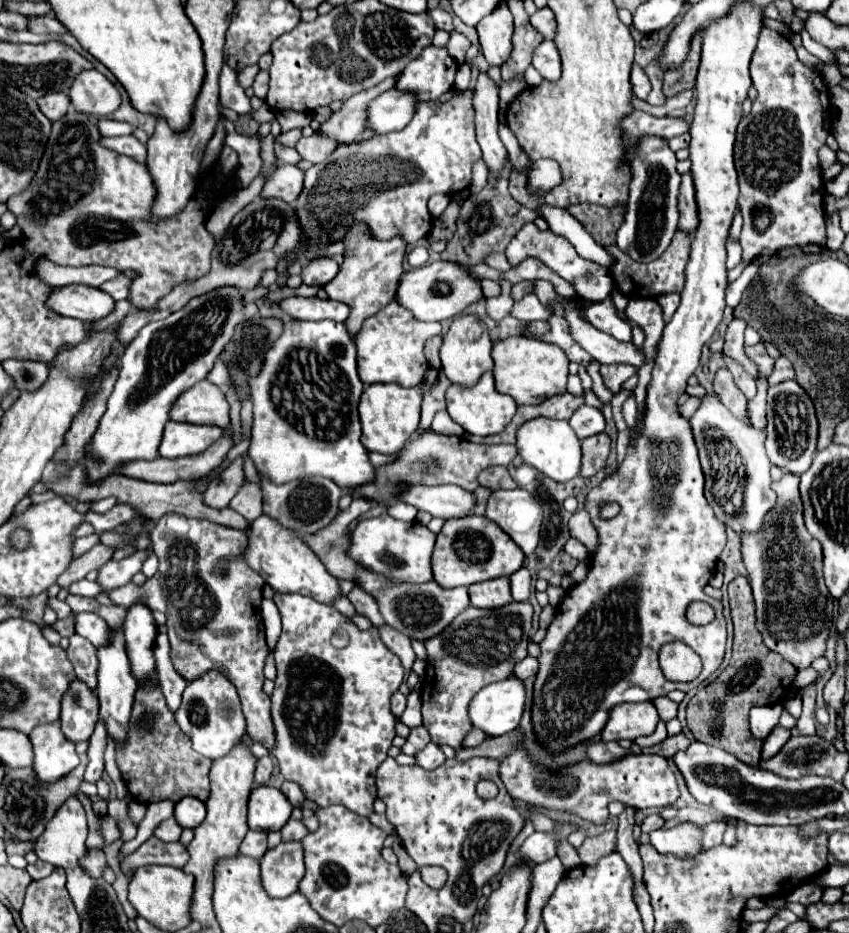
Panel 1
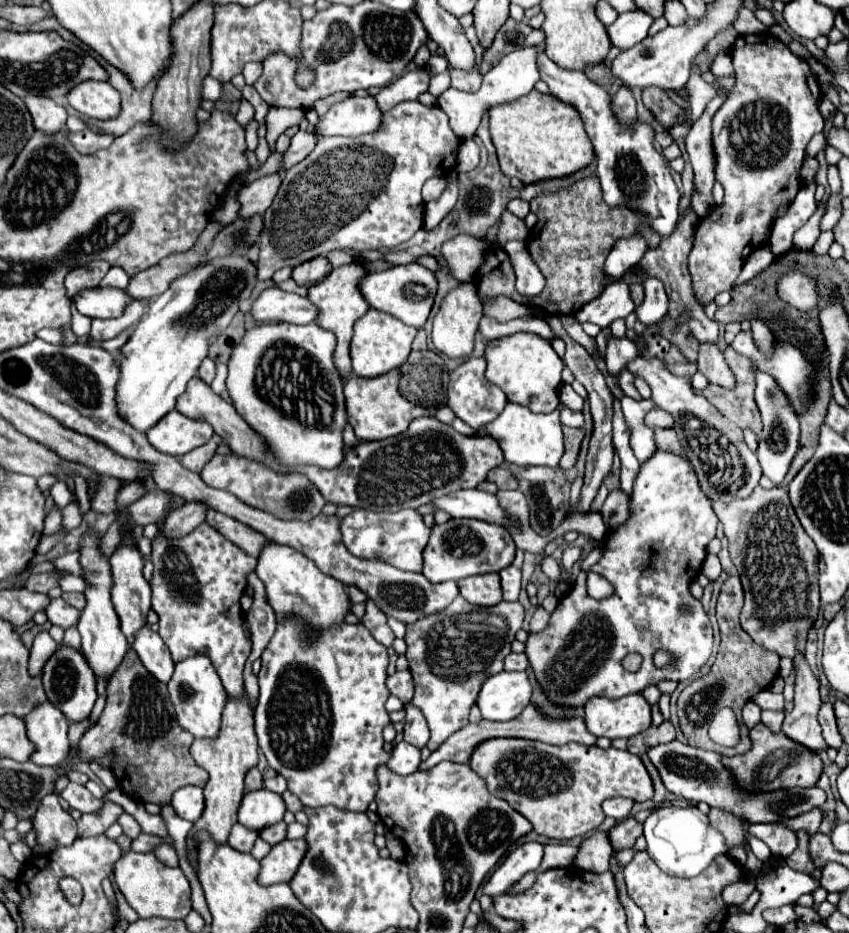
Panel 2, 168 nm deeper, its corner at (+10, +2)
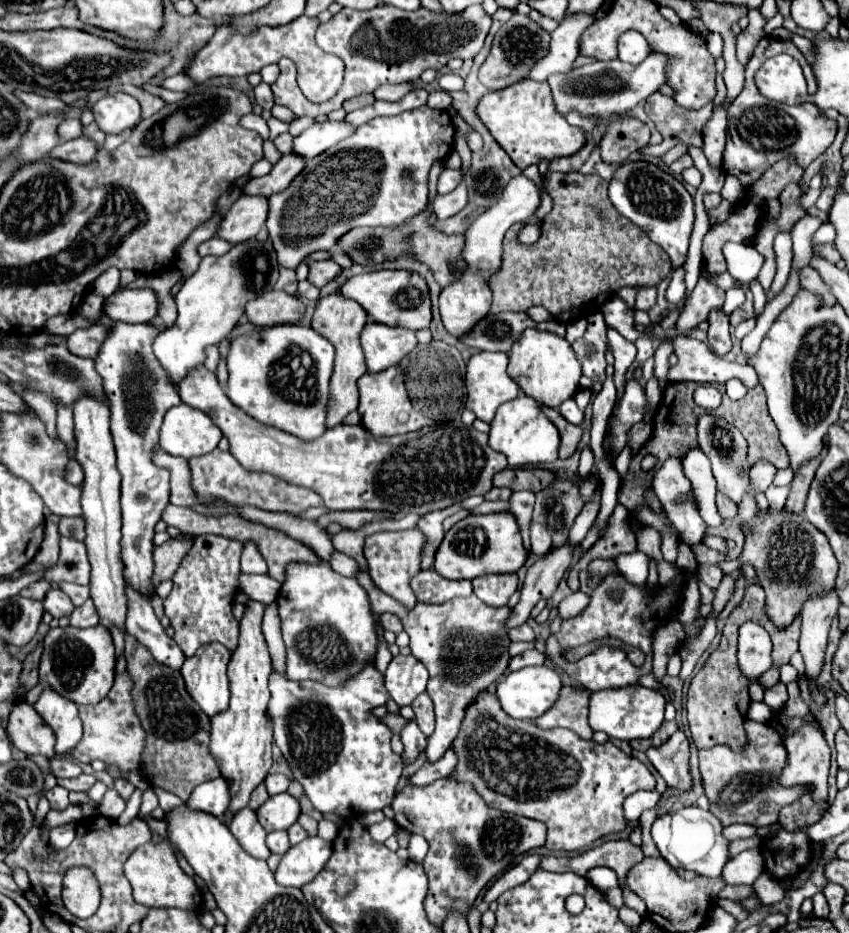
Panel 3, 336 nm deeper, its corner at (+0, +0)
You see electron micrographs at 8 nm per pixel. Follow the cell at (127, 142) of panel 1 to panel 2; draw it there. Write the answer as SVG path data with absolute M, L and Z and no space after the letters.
M82 130L76 134L68 134L68 140L72 142L72 146L80 152L80 154L94 154L100 148L108 148L114 140L114 136L106 136L106 134L96 134L92 130Z

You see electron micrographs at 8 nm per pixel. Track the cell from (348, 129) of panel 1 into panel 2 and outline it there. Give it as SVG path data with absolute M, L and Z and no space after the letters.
M300 130L300 132L296 132L296 134L292 136L292 140L290 140L288 150L282 154L282 166L280 166L278 174L290 170L294 164L298 164L300 160L304 160L304 158L314 150L314 146L316 146L316 138L312 136L310 130L306 130L306 132Z

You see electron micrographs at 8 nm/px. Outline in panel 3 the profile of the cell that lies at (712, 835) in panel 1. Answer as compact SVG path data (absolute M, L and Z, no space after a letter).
M746 720L748 746L742 752L732 752L726 744L700 750L700 776L704 792L710 800L710 812L714 812L724 826L744 822L756 826L770 826L778 822L778 814L784 806L792 804L804 796L808 786L782 786L778 782L782 770L786 768L788 752L784 748L782 736L768 724L758 724Z

